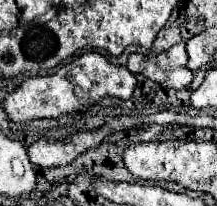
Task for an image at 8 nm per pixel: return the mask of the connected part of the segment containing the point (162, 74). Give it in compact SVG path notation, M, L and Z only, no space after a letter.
M177 43L157 57L143 57L133 53L129 57L127 69L169 89L187 89L193 81L193 73L187 69L185 43Z

